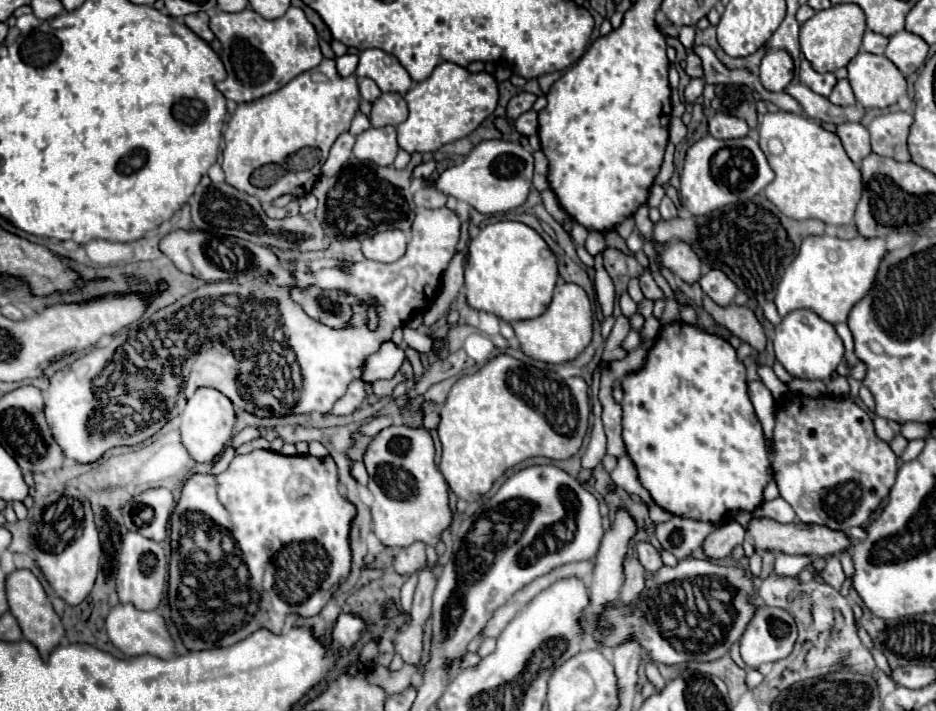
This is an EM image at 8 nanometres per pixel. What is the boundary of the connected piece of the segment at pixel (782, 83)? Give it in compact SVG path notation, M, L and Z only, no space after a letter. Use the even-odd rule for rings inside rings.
M770 49L760 63L760 81L768 91L784 91L794 79L794 61L784 49Z

